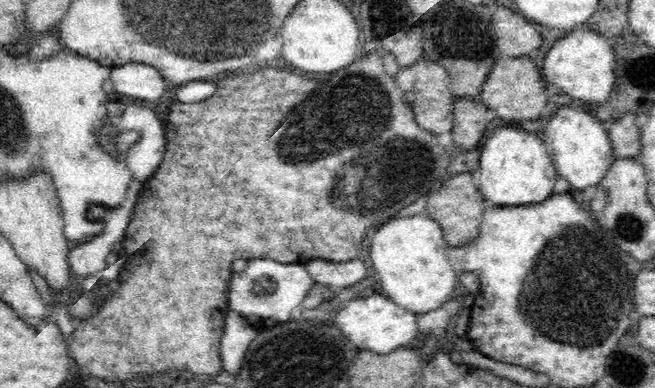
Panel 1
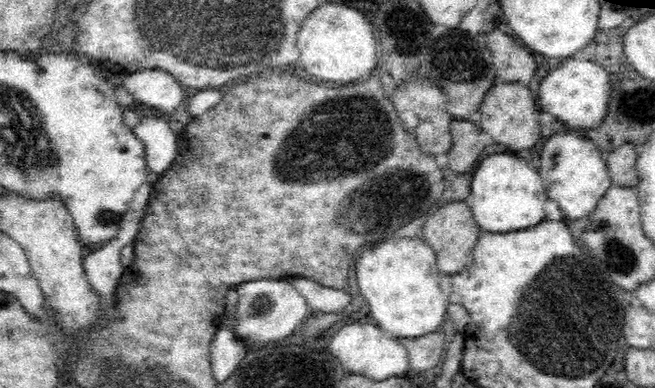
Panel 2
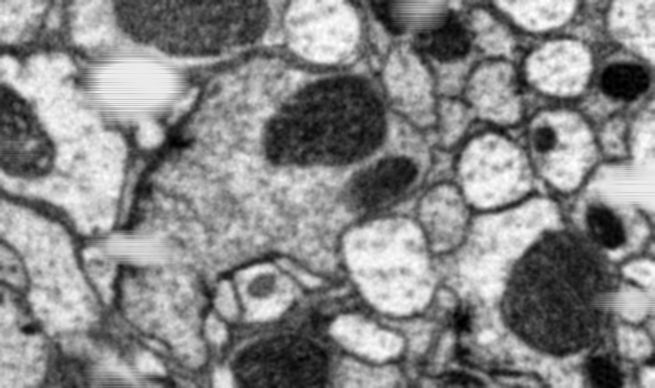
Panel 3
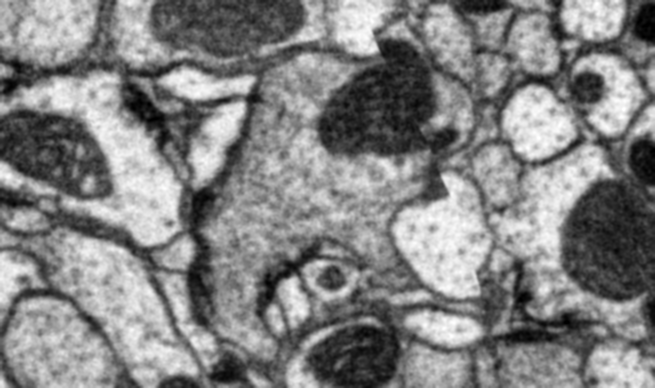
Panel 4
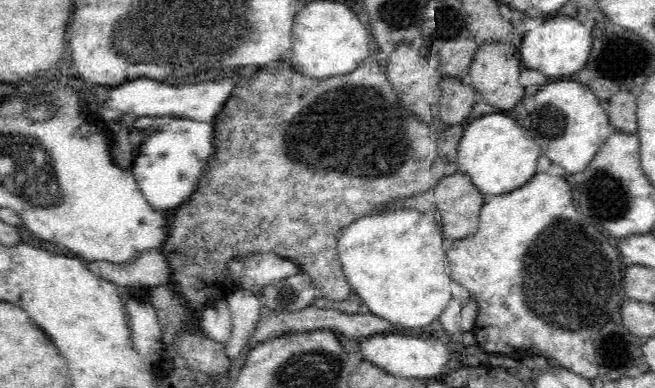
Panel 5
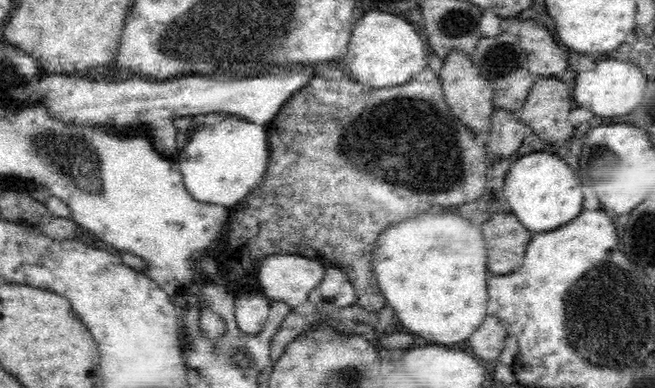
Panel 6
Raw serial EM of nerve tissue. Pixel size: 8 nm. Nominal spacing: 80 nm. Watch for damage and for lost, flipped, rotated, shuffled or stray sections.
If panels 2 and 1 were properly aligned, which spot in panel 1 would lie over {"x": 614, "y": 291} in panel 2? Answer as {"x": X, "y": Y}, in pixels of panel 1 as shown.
{"x": 622, "y": 256}

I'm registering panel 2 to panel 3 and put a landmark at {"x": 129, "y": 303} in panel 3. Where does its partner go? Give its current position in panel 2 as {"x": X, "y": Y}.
{"x": 137, "y": 312}

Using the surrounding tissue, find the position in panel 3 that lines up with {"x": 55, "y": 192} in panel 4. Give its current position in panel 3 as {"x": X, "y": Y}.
{"x": 0, "y": 174}

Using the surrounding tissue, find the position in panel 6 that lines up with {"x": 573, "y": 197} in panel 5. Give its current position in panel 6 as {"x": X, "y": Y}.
{"x": 618, "y": 244}

